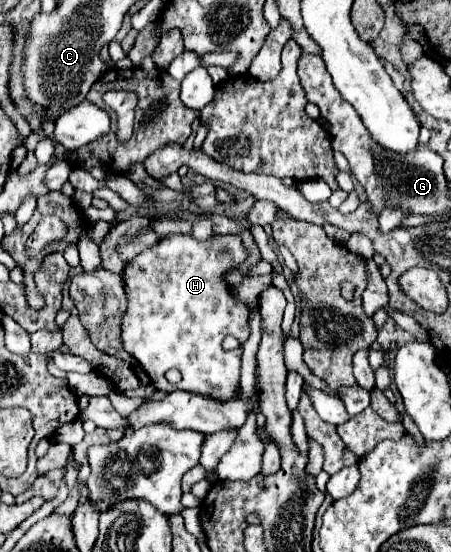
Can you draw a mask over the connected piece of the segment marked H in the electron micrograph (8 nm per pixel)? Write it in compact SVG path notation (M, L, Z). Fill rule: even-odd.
M168 235L158 241L154 247L142 251L124 271L128 311L122 325L122 343L124 349L142 365L148 373L152 385L160 391L190 391L214 401L230 401L238 393L240 385L240 365L242 365L242 347L234 351L224 351L222 341L228 335L234 335L244 343L250 335L248 329L248 307L232 297L222 275L238 267L246 259L246 249L240 243L240 237L224 235L208 241L196 241L192 235ZM168 369L178 369L182 381L170 385L164 377Z

